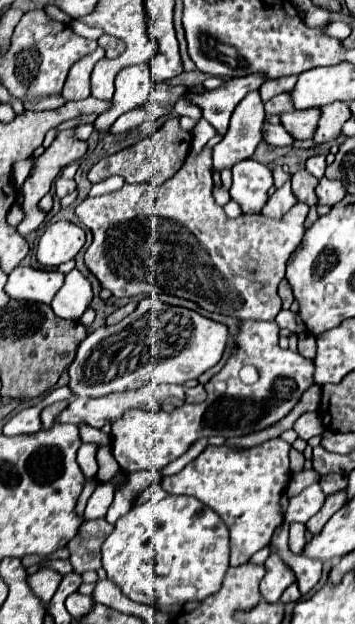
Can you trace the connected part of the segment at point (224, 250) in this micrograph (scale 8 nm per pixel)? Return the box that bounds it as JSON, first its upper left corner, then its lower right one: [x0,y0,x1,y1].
[76,147,308,321]

